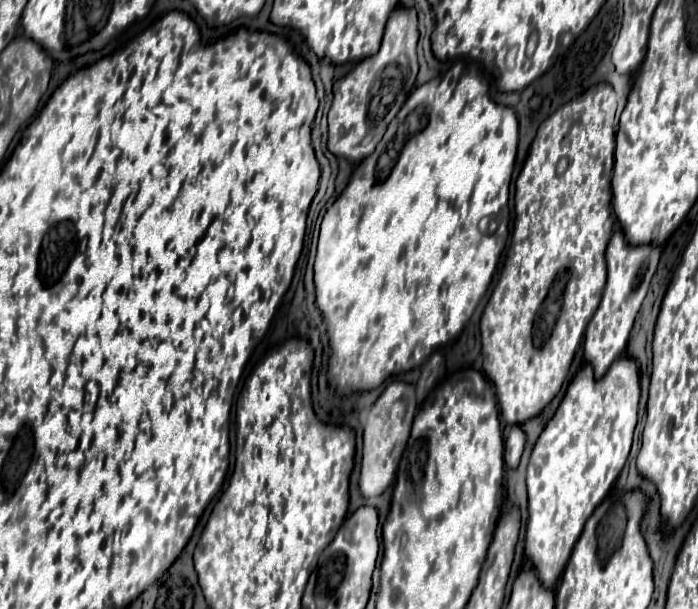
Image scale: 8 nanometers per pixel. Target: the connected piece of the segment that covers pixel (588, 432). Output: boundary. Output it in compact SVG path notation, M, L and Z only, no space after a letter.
M620 356L612 368L608 368L608 376L604 380L588 382L588 364L572 378L556 414L550 418L540 438L536 440L530 462L526 468L526 486L528 486L528 528L526 528L526 556L534 562L538 570L538 578L546 588L554 588L560 578L574 542L578 540L584 522L592 514L592 510L604 500L614 480L618 478L632 444L632 434L636 426L640 402L640 380L634 358Z

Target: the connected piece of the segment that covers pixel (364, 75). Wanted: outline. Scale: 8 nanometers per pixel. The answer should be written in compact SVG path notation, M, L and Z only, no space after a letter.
M398 6L386 22L380 50L374 56L360 60L334 86L334 102L328 112L328 150L332 154L344 156L350 162L358 164L374 152L386 126L398 114L408 94L414 90L418 74L416 44L418 44L416 10Z

